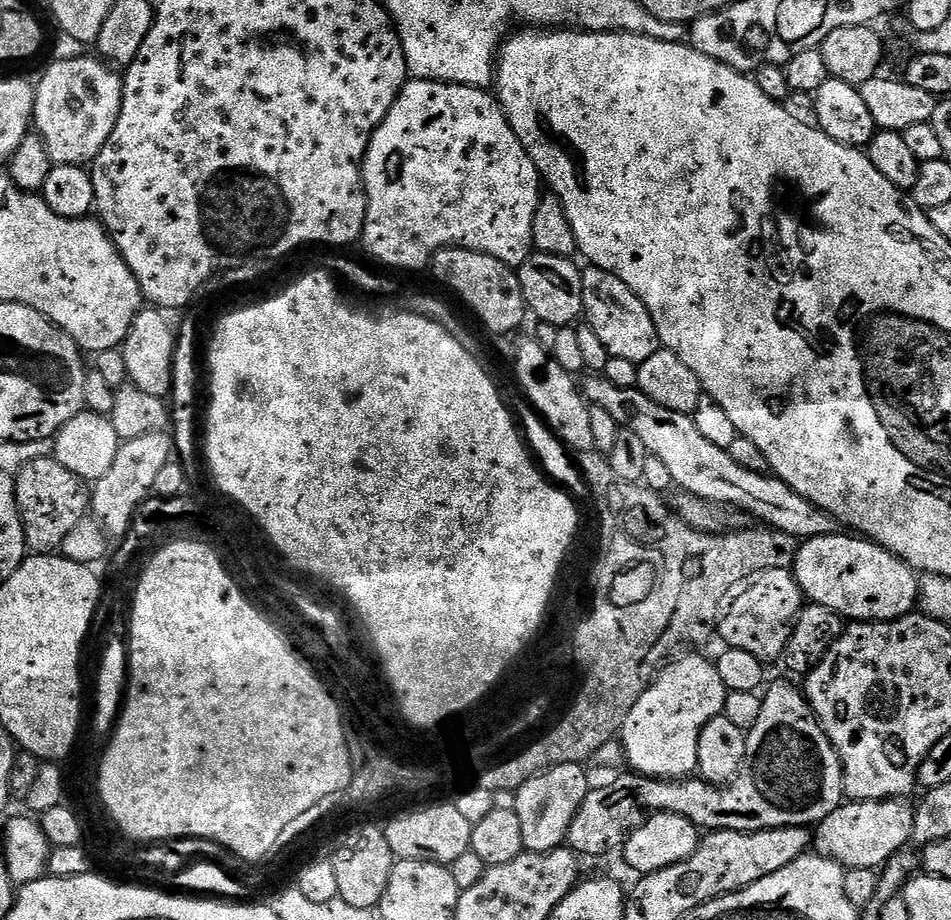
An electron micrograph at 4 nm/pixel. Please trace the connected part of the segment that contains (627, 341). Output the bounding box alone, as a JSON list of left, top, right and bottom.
[582,267,658,366]

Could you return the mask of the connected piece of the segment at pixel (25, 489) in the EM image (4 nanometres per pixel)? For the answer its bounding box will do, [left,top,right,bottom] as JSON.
[15,456,90,554]

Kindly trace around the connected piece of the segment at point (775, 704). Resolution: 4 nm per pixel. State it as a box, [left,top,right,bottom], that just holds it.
[566,680,845,856]

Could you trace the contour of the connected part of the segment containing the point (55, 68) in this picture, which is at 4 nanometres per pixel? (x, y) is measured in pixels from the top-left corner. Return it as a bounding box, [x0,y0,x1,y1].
[33,57,123,164]

